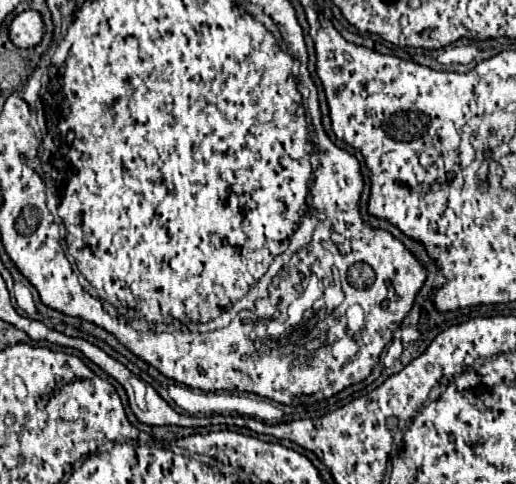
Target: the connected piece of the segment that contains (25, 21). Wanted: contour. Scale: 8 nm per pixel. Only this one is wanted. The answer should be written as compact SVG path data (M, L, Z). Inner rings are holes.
M26 10L22 14L18 14L10 26L8 26L8 36L10 42L16 48L32 48L42 40L44 34L44 24L38 12L34 10Z

